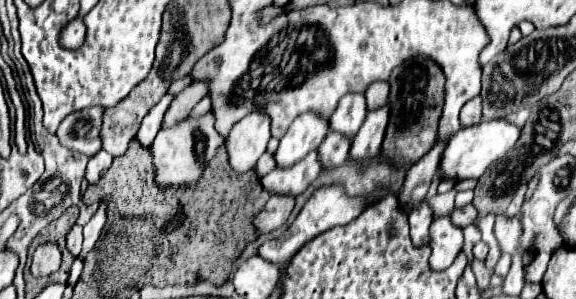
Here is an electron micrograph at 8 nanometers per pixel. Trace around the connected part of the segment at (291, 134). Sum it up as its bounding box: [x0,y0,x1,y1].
[275,113,329,169]

